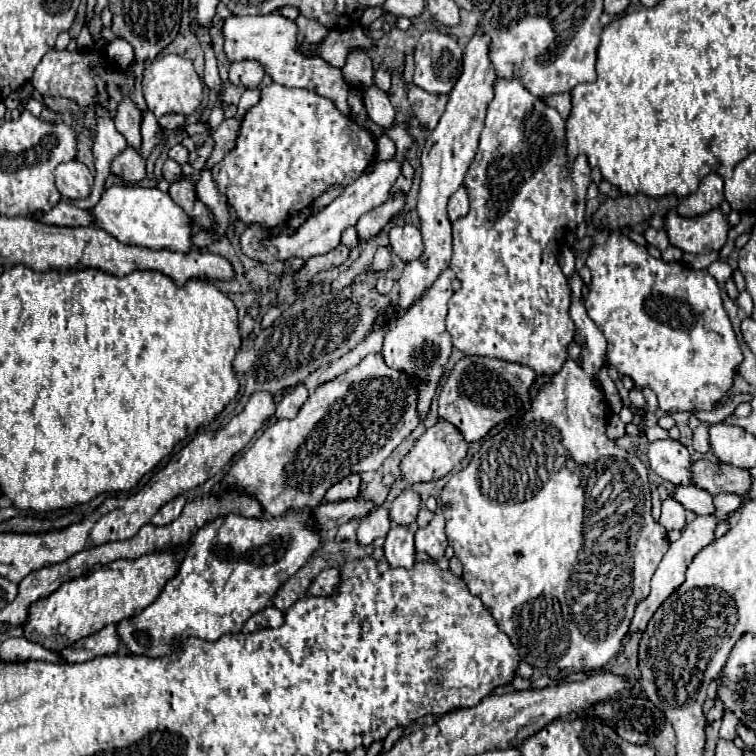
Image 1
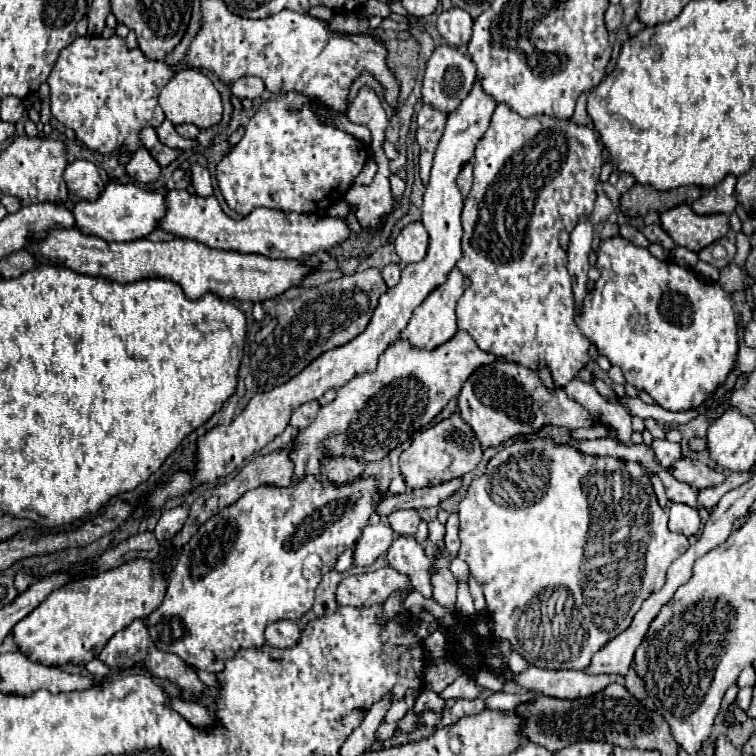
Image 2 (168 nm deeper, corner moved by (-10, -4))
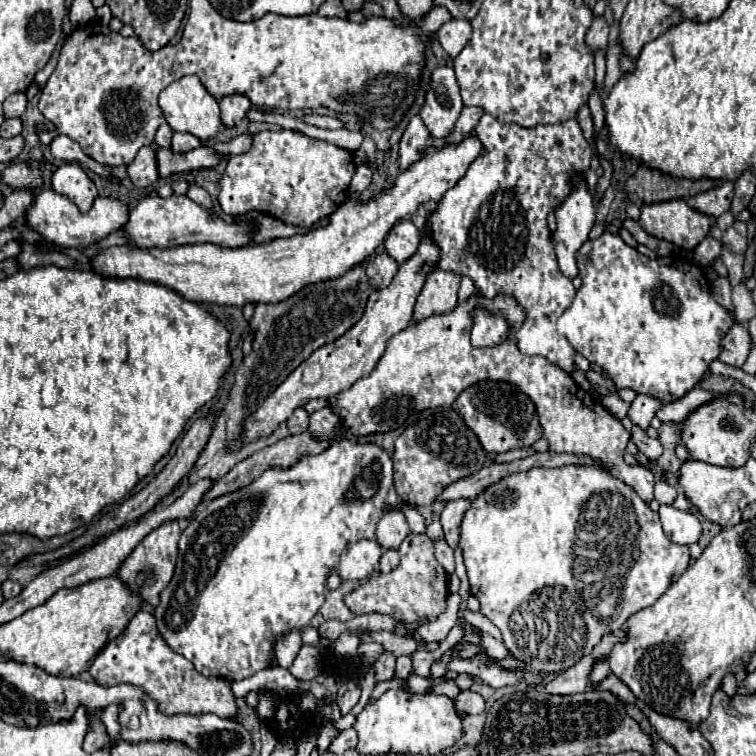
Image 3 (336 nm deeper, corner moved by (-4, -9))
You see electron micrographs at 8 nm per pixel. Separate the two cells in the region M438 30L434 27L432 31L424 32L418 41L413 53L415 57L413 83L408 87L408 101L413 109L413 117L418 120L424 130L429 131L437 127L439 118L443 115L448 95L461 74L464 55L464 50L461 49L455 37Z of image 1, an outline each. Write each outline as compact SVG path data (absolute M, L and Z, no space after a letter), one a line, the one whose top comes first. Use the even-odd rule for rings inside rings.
M438 30L424 32L415 47L413 83L430 95L449 95L461 74L464 50L455 37Z
M411 83L408 88L408 101L413 109L413 117L418 120L424 130L433 130L437 127L439 118L443 115L448 95L430 95L422 88L415 86L414 83Z

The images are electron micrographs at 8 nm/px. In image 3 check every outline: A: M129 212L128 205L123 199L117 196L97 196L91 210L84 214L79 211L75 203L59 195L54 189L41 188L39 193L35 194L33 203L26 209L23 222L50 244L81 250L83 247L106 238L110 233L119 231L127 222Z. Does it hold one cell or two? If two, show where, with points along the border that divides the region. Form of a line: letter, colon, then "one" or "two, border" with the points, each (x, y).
A: one

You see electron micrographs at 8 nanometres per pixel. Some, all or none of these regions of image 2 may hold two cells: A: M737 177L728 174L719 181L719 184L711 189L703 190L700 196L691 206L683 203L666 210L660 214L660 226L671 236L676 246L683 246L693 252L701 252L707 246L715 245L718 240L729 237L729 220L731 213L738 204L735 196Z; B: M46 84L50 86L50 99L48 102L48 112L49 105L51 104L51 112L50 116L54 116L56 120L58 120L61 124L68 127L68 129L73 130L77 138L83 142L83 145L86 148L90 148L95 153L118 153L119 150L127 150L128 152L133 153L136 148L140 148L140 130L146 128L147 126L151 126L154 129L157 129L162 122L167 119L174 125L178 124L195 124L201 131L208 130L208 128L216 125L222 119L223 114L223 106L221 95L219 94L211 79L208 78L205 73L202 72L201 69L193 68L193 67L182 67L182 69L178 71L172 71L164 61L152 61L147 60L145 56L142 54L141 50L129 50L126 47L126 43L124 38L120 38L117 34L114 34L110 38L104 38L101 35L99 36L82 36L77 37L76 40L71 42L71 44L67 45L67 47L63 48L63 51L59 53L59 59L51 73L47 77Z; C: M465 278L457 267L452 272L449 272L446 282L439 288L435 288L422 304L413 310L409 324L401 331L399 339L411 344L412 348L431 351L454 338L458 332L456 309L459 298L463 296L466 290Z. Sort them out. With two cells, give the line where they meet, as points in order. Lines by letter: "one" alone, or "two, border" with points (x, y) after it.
A: two, border (690, 206), (700, 214), (720, 212), (730, 214)
B: two, border (174, 71), (157, 96), (157, 101), (166, 118)
C: one

